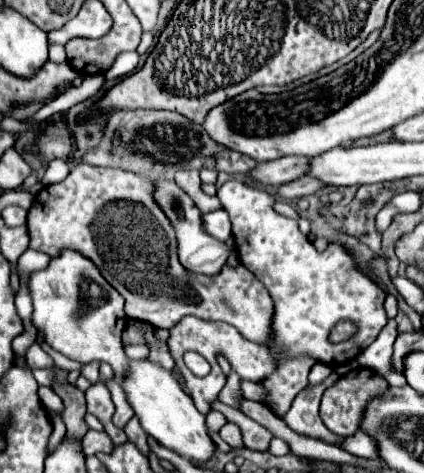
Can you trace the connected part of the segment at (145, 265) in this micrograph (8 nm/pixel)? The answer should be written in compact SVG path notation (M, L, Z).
M76 164L62 182L44 186L36 194L28 212L30 248L48 256L58 256L60 248L72 248L88 256L124 296L128 318L152 324L154 328L172 328L184 316L212 322L222 320L238 328L244 338L264 344L274 352L274 302L262 282L244 266L224 266L216 276L188 272L178 262L174 228L154 202L152 190L152 180L146 176L118 168Z

